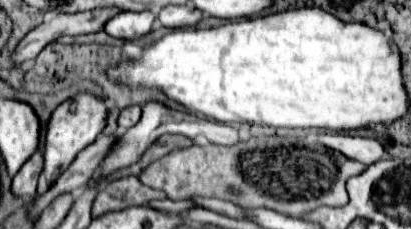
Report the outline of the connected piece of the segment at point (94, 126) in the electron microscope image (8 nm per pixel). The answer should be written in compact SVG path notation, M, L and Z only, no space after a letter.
M79 92L75 98L65 100L53 112L49 120L49 128L47 128L47 138L45 138L45 168L39 176L37 194L43 194L45 190L49 190L49 186L57 180L57 176L61 176L67 170L73 158L97 138L97 134L107 124L107 116L109 116L109 110L105 106L105 100L91 92Z

